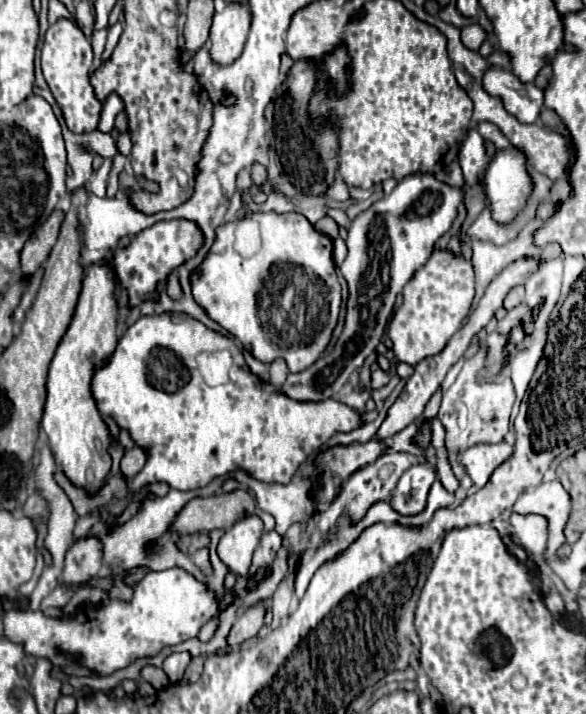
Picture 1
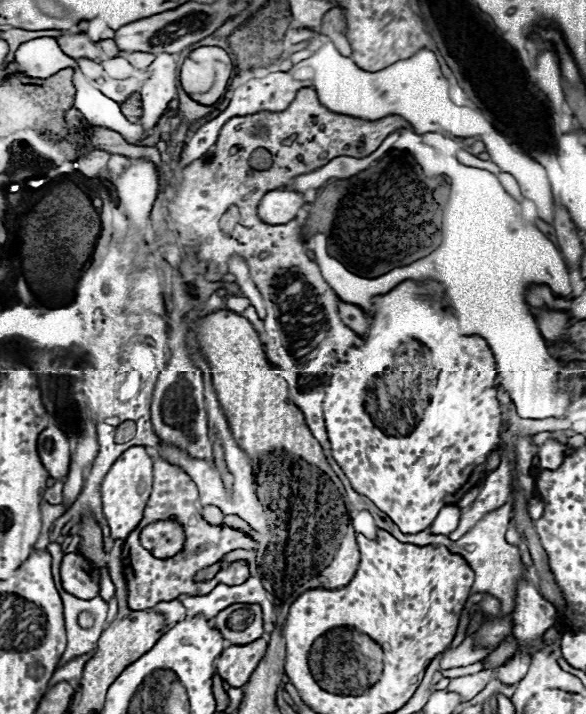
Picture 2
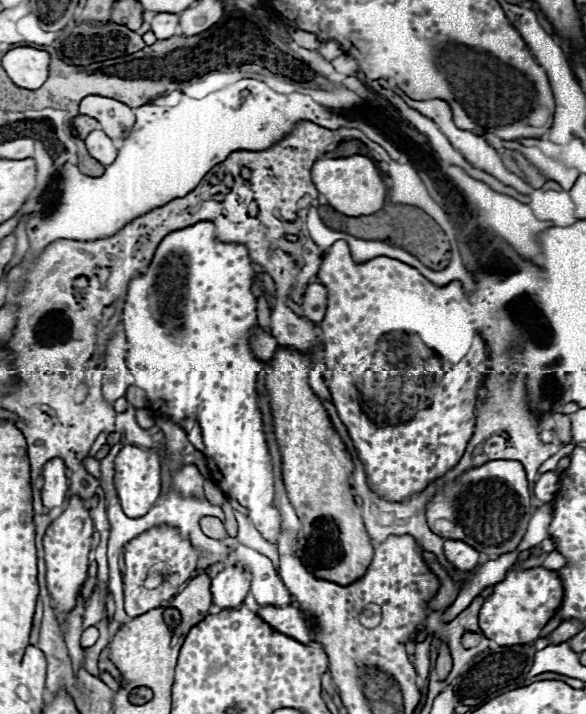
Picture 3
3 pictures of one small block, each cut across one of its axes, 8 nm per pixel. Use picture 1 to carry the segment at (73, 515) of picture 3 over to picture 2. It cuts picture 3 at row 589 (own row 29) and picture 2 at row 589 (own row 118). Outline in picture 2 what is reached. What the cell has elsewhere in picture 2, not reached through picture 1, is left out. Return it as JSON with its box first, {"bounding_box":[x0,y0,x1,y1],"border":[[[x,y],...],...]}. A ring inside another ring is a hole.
{"bounding_box":[60,552,100,600],"border":[[[76,552],[66,554],[60,566],[60,576],[62,576],[62,586],[66,592],[84,600],[98,596],[100,574],[92,566],[92,562],[86,560],[84,556]]]}

